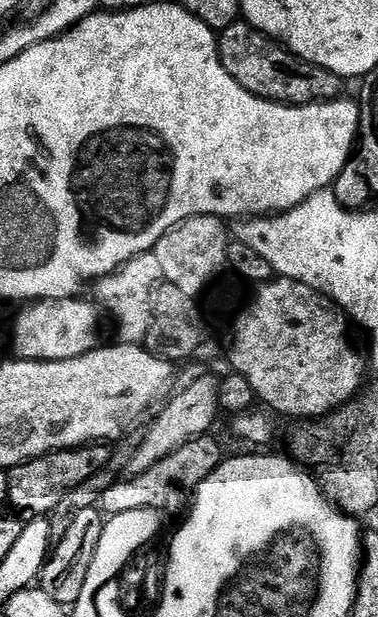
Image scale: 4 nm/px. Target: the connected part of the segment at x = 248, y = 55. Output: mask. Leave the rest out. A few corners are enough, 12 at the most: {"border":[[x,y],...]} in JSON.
{"border":[[247,22],[220,29],[223,70],[273,104],[322,104],[342,77]]}

